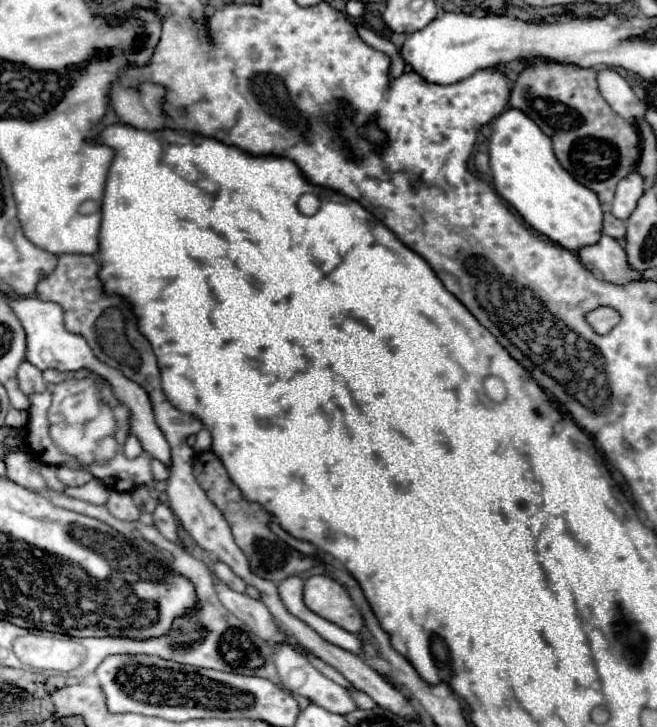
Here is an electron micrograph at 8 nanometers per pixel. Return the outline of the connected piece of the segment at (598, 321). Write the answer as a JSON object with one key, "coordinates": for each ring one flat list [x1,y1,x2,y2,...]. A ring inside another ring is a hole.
{"coordinates":[[600,307,600,309,594,309,592,313,588,313,586,321,594,327,596,333,604,335,620,323,620,315,618,315,618,311,610,309,610,307]]}

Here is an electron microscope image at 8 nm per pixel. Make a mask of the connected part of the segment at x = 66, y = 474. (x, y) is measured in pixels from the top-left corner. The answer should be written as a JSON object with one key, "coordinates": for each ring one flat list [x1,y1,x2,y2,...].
{"coordinates":[[66,465,56,467,56,475,64,485,84,485,94,479,94,475,88,469,72,469]]}

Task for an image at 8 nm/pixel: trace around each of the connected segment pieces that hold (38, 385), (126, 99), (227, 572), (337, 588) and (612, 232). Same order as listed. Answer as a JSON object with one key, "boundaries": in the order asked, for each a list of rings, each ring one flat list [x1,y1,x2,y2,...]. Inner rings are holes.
{"boundaries":[[[22,361,18,367,18,385,20,389,28,395,28,393,36,393,36,391,44,391,44,379,42,379,42,371,36,369,32,363]],[[116,83,110,93,112,109,122,123,140,129,140,131,160,131,164,123,164,101,166,89,162,85,144,83,138,91,124,89,122,83]],[[216,561,216,563,212,565,212,571,214,571,214,575,216,575,222,583,226,583,230,589,234,589,234,591,244,591,246,583,240,581,240,577,236,577,236,573,232,573,232,569,230,569,228,565,224,565,222,561]],[[312,575,310,579,306,579,304,603,316,615,336,623,338,627,354,635,358,635,364,625,362,615,354,607,346,589,326,575]],[[606,211,606,215,604,215,604,229,602,231,606,235,610,235,612,239,620,241,620,239,626,237,626,223,620,221,620,219,616,219,610,211]]]}

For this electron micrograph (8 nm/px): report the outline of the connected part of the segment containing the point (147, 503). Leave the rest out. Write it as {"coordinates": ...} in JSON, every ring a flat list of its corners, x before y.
{"coordinates":[[138,485,134,491,130,491,134,503,140,507,140,511,146,511,146,513,152,513,152,509,156,507,156,501,152,501,152,495,150,495,150,485]]}

